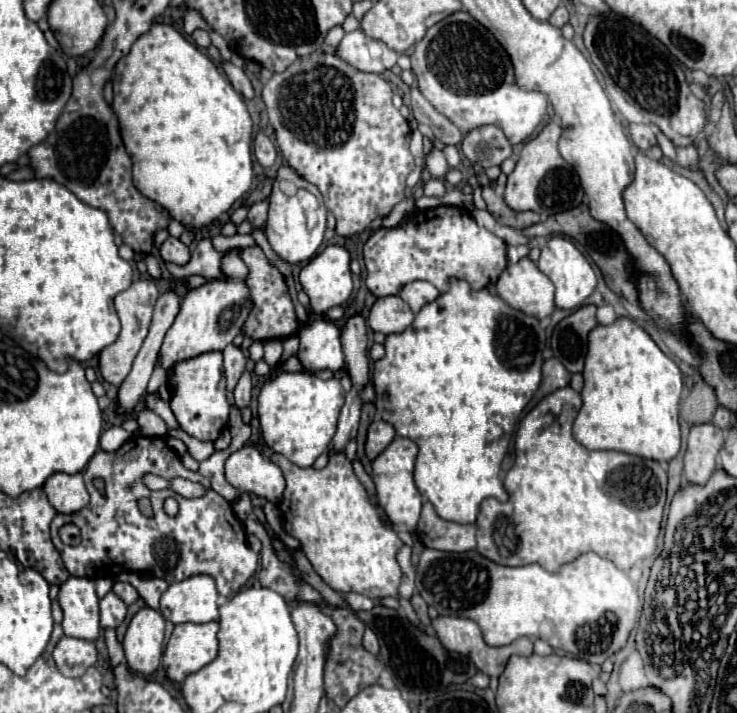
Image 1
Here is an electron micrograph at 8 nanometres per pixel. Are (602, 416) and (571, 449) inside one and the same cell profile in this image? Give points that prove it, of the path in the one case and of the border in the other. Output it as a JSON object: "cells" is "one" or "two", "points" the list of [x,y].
{"cells":"two","points":[[580,392],[583,405],[573,422],[572,433],[575,440],[589,450],[614,450],[633,456],[640,456]]}

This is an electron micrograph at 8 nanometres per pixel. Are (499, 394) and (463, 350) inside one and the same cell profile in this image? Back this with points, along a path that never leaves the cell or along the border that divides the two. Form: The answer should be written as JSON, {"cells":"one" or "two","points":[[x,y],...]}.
{"cells":"one","points":[[480,393],[471,378],[457,362]]}

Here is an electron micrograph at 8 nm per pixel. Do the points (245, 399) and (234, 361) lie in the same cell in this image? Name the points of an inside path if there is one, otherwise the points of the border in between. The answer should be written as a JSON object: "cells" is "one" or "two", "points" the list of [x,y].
{"cells":"two","points":[[236,407],[234,391],[236,385],[238,384],[239,378],[241,377],[241,374],[248,369]]}

